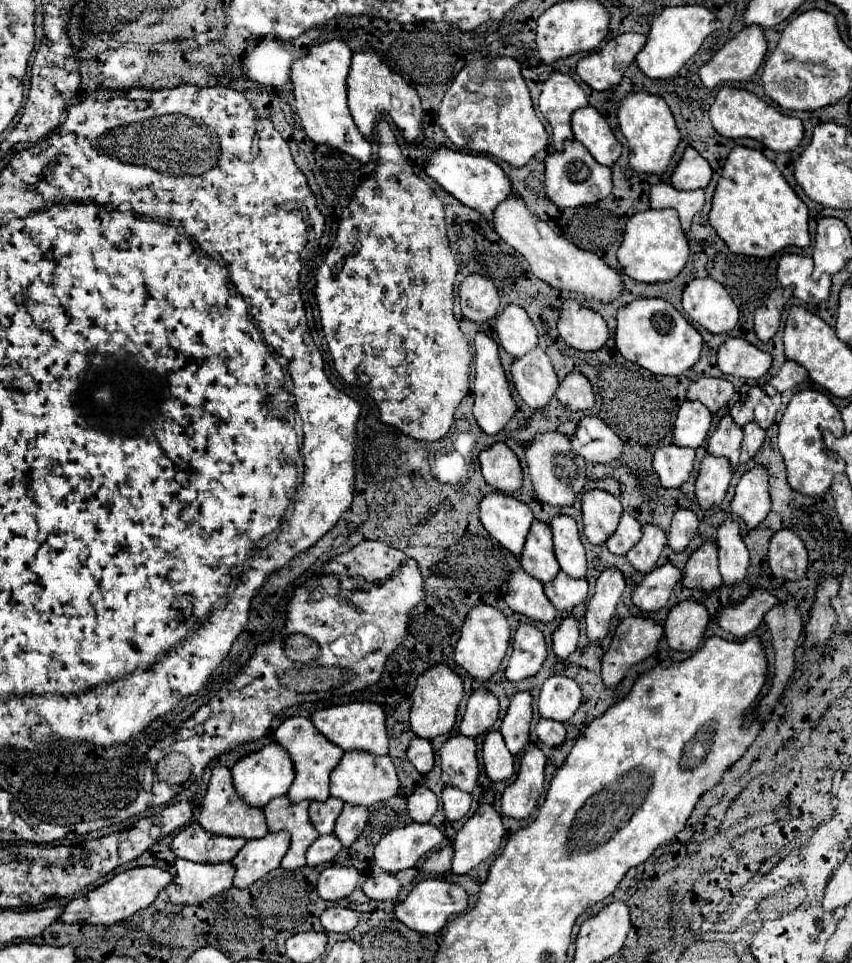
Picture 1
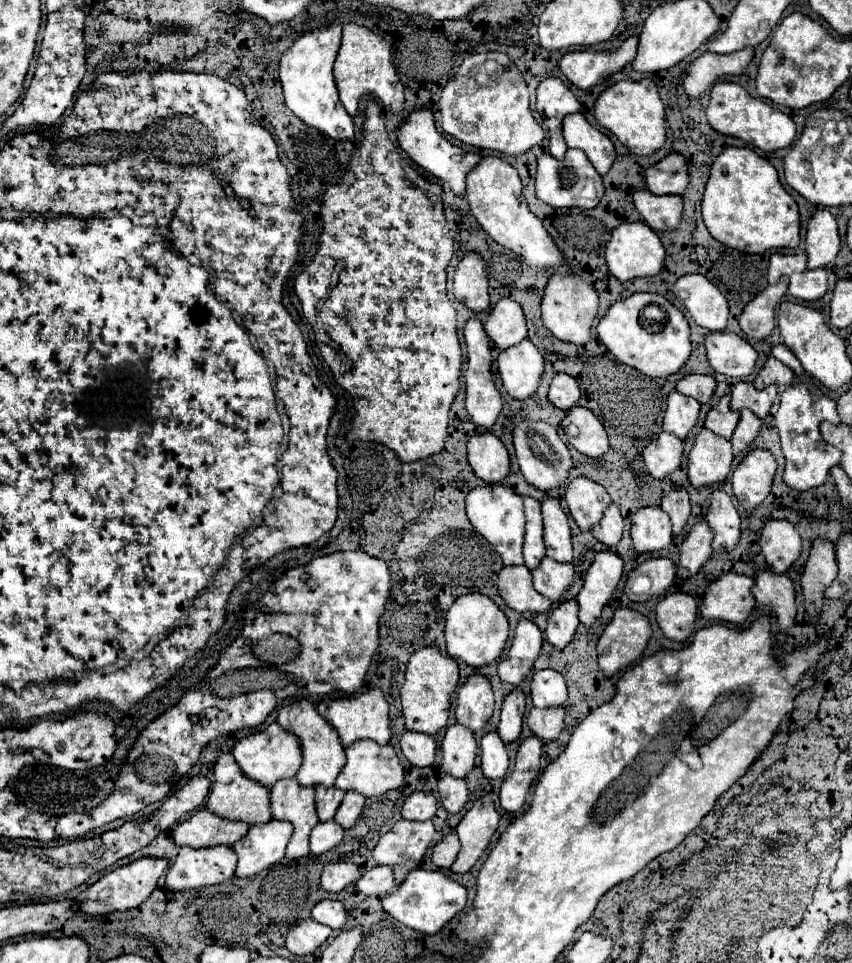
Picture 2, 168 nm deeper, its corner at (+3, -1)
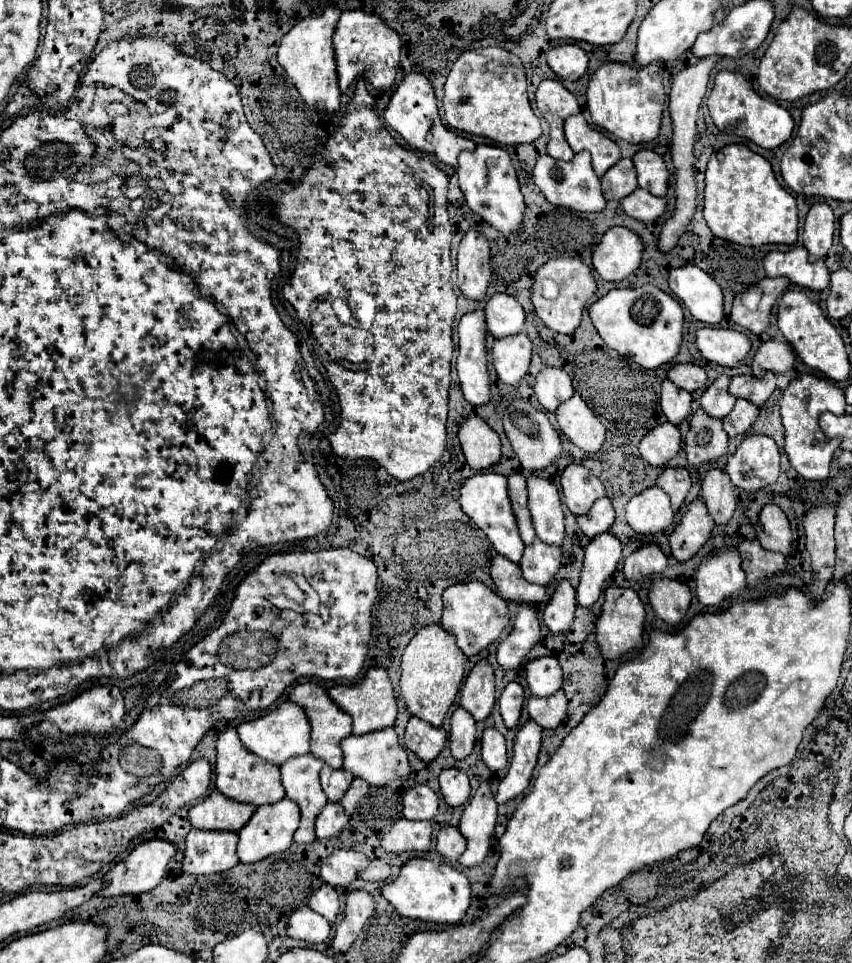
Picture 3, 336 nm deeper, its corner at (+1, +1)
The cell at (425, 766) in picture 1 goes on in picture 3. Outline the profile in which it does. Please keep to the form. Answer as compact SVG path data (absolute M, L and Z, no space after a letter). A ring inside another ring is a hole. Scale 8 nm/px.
M412 716L406 726L404 742L406 742L406 748L412 750L418 758L422 758L424 762L432 762L440 754L444 742L446 742L446 732L444 732L444 728L436 728L432 724Z

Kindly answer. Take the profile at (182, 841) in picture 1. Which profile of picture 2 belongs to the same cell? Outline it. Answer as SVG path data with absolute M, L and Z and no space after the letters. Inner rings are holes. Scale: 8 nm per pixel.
M206 808L184 820L172 834L176 846L188 848L210 848L210 846L234 846L248 832L248 824L228 824L212 816Z

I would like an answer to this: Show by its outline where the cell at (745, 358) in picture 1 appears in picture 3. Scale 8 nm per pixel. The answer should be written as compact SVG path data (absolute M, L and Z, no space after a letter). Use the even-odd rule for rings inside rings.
M702 328L696 330L696 346L700 354L714 364L734 368L750 352L750 340L738 330L724 328Z

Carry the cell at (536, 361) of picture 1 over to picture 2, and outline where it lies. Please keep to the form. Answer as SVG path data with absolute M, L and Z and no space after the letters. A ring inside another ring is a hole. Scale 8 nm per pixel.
M522 340L522 344L500 352L498 370L504 388L512 398L534 398L544 376L544 358L530 340Z

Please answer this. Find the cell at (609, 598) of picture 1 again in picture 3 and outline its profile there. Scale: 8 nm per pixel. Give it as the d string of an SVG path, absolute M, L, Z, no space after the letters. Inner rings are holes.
M602 532L584 550L584 564L580 572L580 584L576 588L576 600L580 606L590 608L602 594L606 580L616 572L622 558L622 544L612 532Z

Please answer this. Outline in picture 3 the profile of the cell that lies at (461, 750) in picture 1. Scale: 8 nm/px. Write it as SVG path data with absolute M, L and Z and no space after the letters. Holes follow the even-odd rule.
M456 708L450 724L450 750L452 756L466 758L476 744L476 720L464 708Z

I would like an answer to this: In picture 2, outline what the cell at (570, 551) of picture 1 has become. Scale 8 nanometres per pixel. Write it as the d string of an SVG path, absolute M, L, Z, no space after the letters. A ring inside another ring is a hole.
M548 498L542 502L542 518L544 518L544 544L546 544L546 556L560 562L560 564L572 564L572 534L568 516L560 508L558 500Z

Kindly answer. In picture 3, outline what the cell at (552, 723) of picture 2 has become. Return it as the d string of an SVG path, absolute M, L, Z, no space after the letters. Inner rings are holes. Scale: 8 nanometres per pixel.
M558 690L546 698L532 696L526 708L530 712L530 718L542 728L558 728L562 718L566 718L566 694L564 690Z

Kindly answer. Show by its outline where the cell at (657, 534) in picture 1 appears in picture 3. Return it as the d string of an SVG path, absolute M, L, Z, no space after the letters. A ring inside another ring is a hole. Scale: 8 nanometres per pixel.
M658 486L642 490L626 504L626 520L638 534L658 534L672 524L672 518L670 498Z

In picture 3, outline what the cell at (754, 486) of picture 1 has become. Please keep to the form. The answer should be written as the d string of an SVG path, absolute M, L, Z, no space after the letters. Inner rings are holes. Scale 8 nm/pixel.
M764 434L746 436L734 454L728 456L726 472L734 486L756 492L778 478L780 452L776 442Z

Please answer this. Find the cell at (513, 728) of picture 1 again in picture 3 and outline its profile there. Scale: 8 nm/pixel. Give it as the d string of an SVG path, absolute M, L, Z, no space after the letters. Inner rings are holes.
M510 682L502 690L500 700L498 700L498 708L500 708L500 714L504 718L506 728L514 728L518 724L522 704L524 704L524 690L522 690L522 686L518 682Z

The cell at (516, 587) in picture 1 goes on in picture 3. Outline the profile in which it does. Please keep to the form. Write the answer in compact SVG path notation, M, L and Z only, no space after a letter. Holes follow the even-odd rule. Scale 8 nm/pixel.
M504 556L492 560L490 576L504 600L514 600L518 604L542 604L546 600L546 588L526 582L520 574L520 566Z

